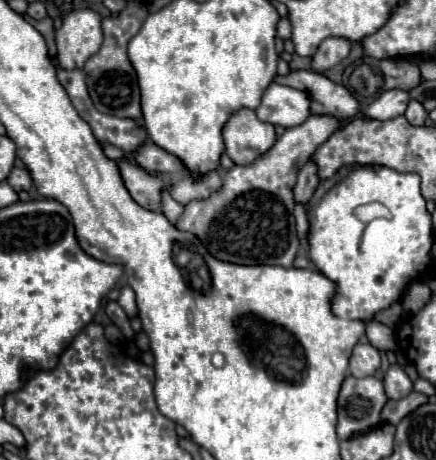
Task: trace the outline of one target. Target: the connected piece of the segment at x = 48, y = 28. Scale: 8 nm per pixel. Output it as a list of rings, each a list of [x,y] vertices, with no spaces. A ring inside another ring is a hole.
[[[46,17],[46,19],[42,19],[42,21],[32,21],[30,19],[30,23],[42,33],[42,37],[46,39],[46,43],[48,43],[48,51],[50,51],[50,57],[54,57],[54,53],[56,53],[56,43],[54,43],[54,25],[52,25],[52,19],[50,17]]]

